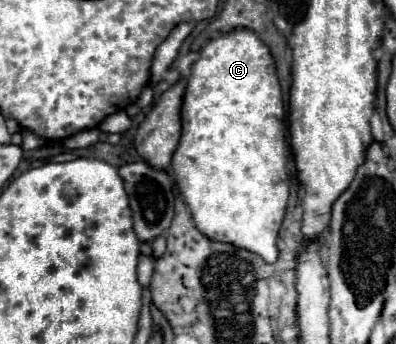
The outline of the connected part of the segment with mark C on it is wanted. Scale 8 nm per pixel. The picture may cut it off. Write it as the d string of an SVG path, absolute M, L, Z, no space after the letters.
M234 30L224 36L218 36L210 40L202 50L200 58L192 64L192 72L188 76L188 86L184 94L184 104L182 104L182 138L180 144L172 156L172 170L174 170L174 180L192 212L192 218L196 222L196 228L204 234L210 236L210 240L222 240L226 244L234 244L236 248L246 248L248 252L254 252L262 256L268 264L276 262L278 258L278 230L282 226L282 218L286 212L288 204L288 186L282 186L282 182L288 182L288 172L286 172L286 124L284 124L284 102L282 102L282 90L278 84L276 76L276 66L272 60L272 54L268 46L252 32L252 30Z

